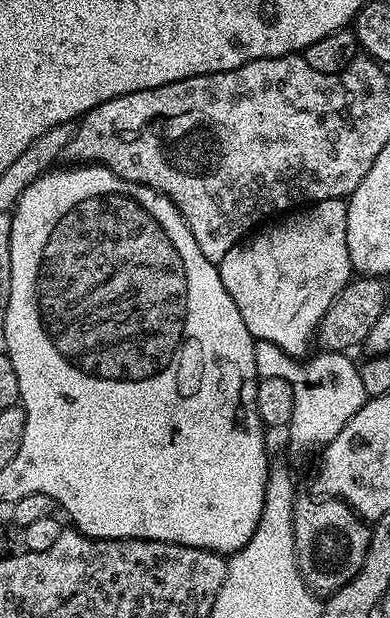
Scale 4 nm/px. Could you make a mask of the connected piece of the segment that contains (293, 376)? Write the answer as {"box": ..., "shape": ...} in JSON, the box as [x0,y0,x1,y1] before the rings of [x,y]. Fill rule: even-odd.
{"box":[254,339,368,447],"shape":[[[260,339],[254,345],[259,379],[280,377],[292,387],[294,404],[288,434],[306,447],[313,443],[325,445],[332,442],[336,433],[340,433],[340,429],[356,417],[368,398],[364,393],[364,381],[360,381],[359,364],[353,363],[349,354],[328,350],[323,350],[321,354],[315,357],[314,363],[302,363],[306,361],[286,355],[284,349],[272,345],[270,341]]]}

